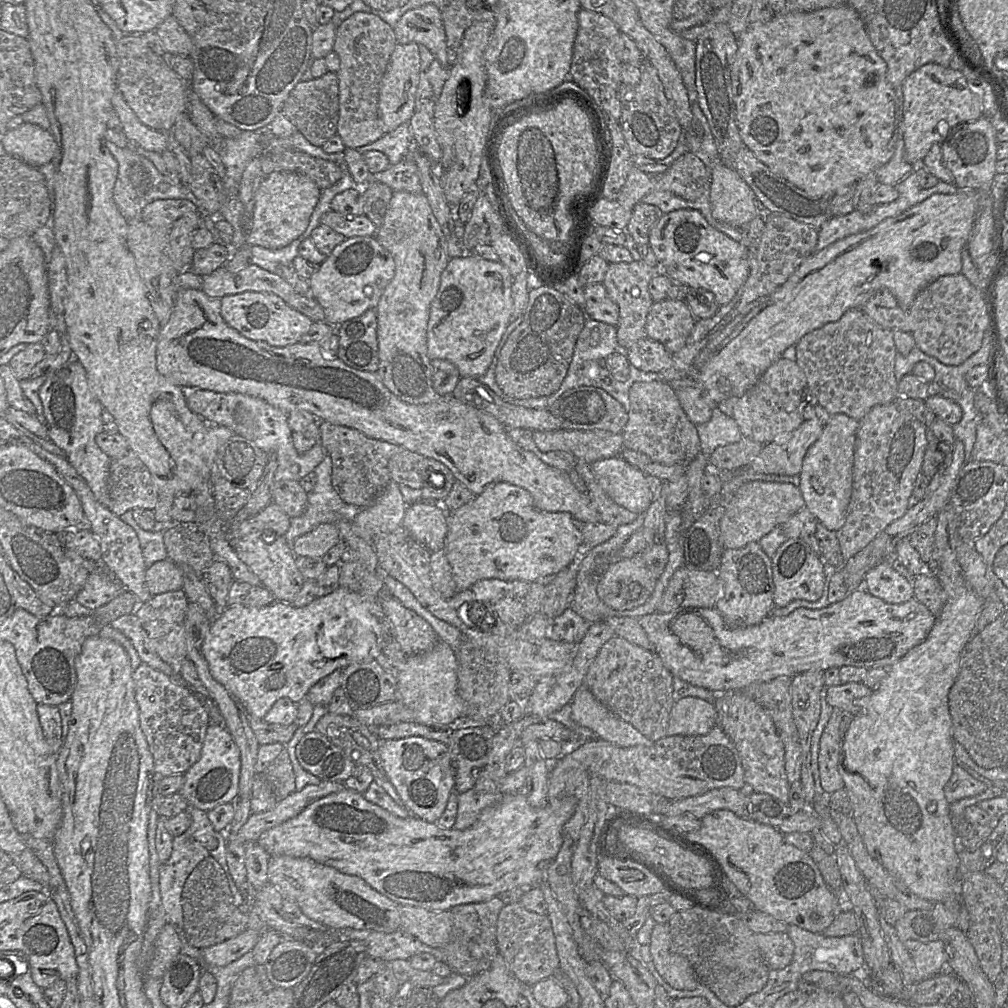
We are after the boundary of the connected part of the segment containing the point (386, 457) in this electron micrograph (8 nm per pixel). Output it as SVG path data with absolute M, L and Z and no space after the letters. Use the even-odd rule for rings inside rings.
M325 421L319 422L319 429L319 443L332 461L331 479L335 491L347 504L360 509L368 506L391 481L389 461L399 446L368 438L356 429Z

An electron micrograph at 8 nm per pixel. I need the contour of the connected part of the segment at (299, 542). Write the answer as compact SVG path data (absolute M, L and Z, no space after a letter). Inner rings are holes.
M324 523L298 537L292 544L292 551L296 557L322 558L338 542L337 526Z

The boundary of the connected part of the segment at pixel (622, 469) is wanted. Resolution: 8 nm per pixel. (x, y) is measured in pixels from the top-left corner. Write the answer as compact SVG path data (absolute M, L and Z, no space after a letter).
M619 456L593 462L591 470L605 492L617 505L644 514L654 500L646 475Z

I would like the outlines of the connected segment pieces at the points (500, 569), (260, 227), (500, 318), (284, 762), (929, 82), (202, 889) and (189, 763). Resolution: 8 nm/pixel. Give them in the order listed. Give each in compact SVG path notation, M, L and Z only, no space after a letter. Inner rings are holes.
M507 482L489 484L479 495L475 495L471 501L464 504L462 507L453 512L447 512L447 526L448 529L443 550L452 567L456 592L470 589L474 583L483 579L500 579L505 581L522 580L528 582L548 581L562 569L575 561L583 551L583 536L579 530L578 522L571 516L571 514L567 512L547 512L540 510L534 505L534 500L527 490Z
M276 171L264 177L255 194L254 209L246 222L247 245L280 249L306 230L321 190L305 175Z
M468 255L450 258L431 302L427 325L427 356L453 363L460 377L479 378L491 365L513 313L513 277L501 262Z
M283 750L266 768L263 777L278 801L296 792L295 774L287 750Z
M928 63L905 78L900 86L903 94L904 159L920 165L935 143L942 143L950 130L982 116L982 99L974 94L965 76L958 70Z
M207 857L194 868L182 891L185 938L192 947L203 949L225 942L245 932L248 914L241 913L233 904L228 880L219 863Z
M141 664L133 671L140 727L160 777L184 775L199 759L211 723L204 699L187 685L179 685L163 672Z

